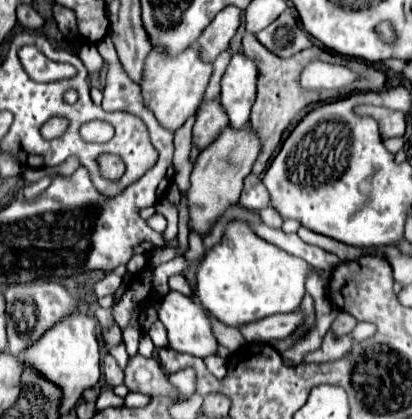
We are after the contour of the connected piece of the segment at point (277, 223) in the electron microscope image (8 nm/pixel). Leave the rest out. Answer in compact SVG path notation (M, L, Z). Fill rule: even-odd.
M272 206L260 210L260 218L262 218L262 222L264 222L266 226L274 226L274 228L280 228L280 226L282 226L282 216L280 216Z

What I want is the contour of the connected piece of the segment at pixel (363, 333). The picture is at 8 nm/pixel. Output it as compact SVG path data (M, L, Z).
M358 322L358 326L352 330L352 338L354 338L356 342L360 342L360 340L364 340L364 338L370 338L374 332L376 332L376 326L374 326L374 324Z

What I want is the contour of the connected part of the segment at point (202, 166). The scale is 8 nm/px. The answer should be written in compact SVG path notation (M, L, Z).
M246 122L242 128L226 126L218 134L218 138L200 152L190 178L192 188L188 192L188 204L190 204L190 226L194 226L202 236L214 226L214 222L222 216L222 212L228 206L238 204L244 178L252 172L260 148L262 142L258 132L252 128L250 122Z

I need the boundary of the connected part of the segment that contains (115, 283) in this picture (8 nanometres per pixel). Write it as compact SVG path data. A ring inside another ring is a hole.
M108 272L104 280L100 280L100 282L94 284L96 296L108 296L108 294L114 294L114 290L118 290L120 284L122 284L122 276L118 276L116 272Z

